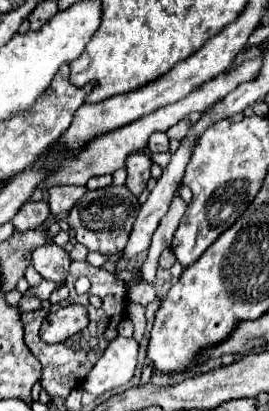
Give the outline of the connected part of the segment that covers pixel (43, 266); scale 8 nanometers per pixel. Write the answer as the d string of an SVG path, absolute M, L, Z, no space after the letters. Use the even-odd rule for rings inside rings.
M45 244L39 246L33 252L33 266L35 270L45 278L45 280L55 280L55 282L65 282L67 270L71 266L69 254L59 248L57 244Z

